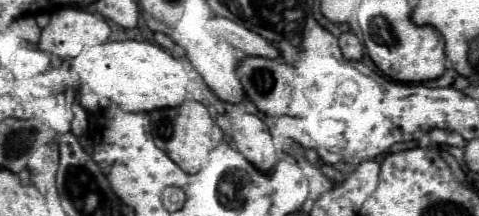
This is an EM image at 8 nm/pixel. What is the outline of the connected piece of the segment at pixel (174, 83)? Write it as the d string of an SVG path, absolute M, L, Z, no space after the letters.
M106 41L74 57L70 67L94 93L134 113L180 105L186 99L190 81L182 59L172 57L160 45L148 41Z

